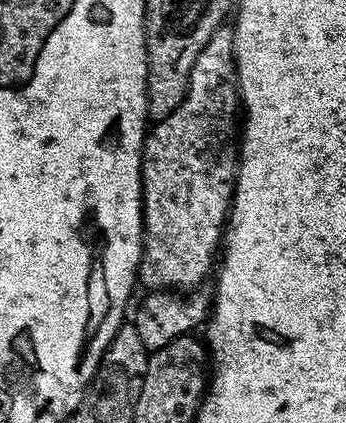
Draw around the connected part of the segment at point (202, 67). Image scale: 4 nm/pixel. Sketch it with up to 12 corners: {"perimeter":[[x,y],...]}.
{"perimeter":[[233,30],[140,156],[145,290],[213,272],[238,164]]}

